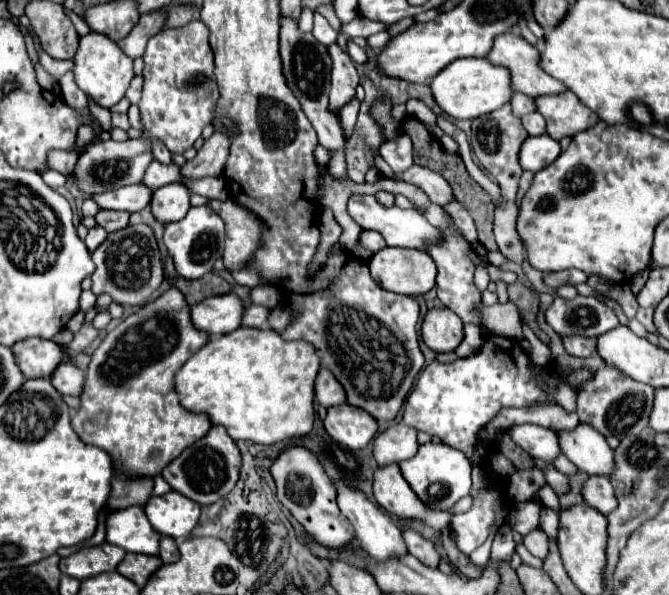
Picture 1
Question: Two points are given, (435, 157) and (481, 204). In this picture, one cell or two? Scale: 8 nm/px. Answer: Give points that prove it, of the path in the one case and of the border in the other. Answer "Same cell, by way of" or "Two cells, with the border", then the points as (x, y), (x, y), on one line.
Same cell, by way of (458, 176)

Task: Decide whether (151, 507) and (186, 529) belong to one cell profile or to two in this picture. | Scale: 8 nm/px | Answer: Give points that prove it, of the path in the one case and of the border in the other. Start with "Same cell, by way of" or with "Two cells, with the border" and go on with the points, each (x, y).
Same cell, by way of (164, 520), (177, 517)

